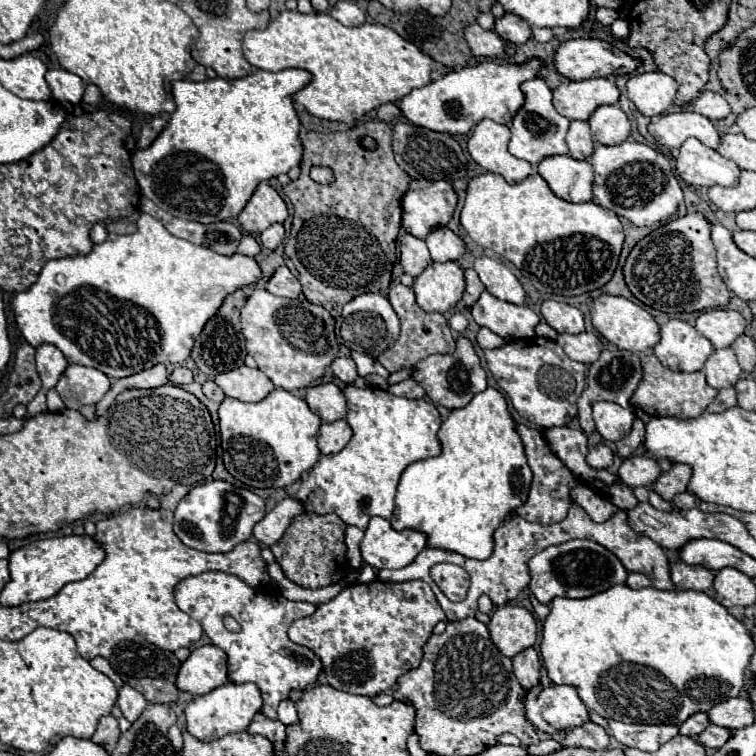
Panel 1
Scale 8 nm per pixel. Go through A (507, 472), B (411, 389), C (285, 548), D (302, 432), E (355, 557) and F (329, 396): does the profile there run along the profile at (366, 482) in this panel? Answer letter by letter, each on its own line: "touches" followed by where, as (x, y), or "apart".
A: touches (417, 461)
B: touches (403, 396)
C: touches (326, 513)
D: touches (311, 468)
E: touches (356, 527)
F: touches (346, 402)

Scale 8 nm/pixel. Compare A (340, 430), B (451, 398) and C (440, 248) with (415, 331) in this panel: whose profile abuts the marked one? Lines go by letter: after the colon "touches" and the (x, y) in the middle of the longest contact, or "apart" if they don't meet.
A: apart
B: touches (436, 353)
C: apart

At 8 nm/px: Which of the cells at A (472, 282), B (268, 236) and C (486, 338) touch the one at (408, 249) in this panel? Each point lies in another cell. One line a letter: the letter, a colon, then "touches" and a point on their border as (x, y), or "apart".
A: apart
B: apart
C: apart

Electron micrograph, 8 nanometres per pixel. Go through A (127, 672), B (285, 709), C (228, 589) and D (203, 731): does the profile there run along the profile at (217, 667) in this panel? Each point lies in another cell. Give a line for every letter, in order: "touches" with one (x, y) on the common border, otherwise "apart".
A: touches (177, 676)
B: apart
C: touches (227, 658)
D: touches (212, 689)

